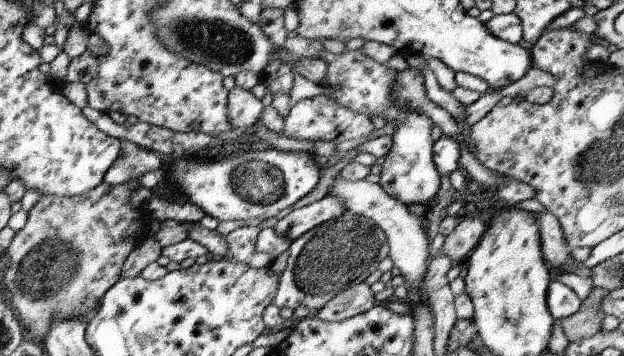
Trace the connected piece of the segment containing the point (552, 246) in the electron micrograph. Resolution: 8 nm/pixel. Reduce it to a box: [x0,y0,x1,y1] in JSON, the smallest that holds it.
[535,212,592,278]

